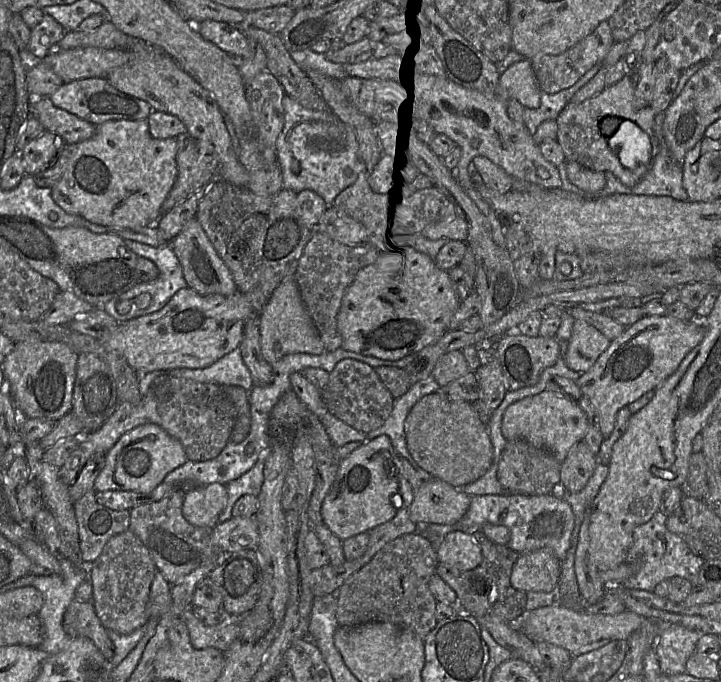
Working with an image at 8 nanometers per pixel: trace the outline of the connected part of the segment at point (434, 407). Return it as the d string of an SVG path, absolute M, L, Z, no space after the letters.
M442 390L423 396L411 409L405 420L407 448L417 464L435 478L456 488L462 488L482 477L493 461L493 446L484 424L472 404L452 400Z

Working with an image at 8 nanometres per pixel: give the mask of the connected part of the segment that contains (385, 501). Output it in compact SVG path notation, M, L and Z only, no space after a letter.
M380 435L369 440L340 461L336 478L321 508L324 524L340 540L390 521L402 506L399 478L393 457L397 455L390 438Z

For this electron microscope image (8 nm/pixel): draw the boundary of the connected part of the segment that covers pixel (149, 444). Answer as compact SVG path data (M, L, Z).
M156 424L138 426L124 434L105 455L105 466L94 482L96 492L134 491L149 493L168 473L187 462L185 450L176 438Z

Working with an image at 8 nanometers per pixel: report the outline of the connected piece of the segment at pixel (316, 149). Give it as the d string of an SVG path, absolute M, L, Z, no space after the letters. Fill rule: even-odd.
M286 95L282 104L285 123L278 136L276 149L283 189L297 194L304 190L313 191L328 207L332 206L336 197L356 181L362 170L355 133L331 112L307 109ZM293 160L300 163L298 174L291 170Z

